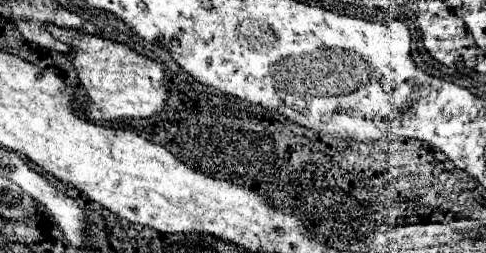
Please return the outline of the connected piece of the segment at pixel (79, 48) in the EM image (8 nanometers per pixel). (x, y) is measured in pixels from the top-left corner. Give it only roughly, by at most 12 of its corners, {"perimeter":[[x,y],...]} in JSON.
{"perimeter":[[51,26],[73,46],[91,120],[163,112],[159,62],[83,30]]}

